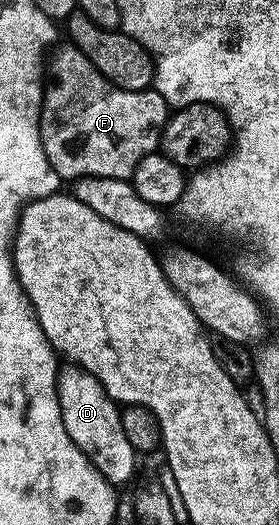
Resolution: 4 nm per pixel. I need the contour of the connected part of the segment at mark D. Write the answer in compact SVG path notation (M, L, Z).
M76 363L65 364L60 366L57 375L57 394L61 404L63 427L67 427L67 435L71 435L75 447L79 447L79 451L83 451L89 456L89 461L94 467L115 487L122 487L121 485L127 484L132 479L133 468L136 467L137 459L139 459L131 443L127 441L126 432L123 431L123 423L121 422L122 410L119 408L118 402L110 399L105 388L99 383L99 379L95 379L95 375L81 368Z

